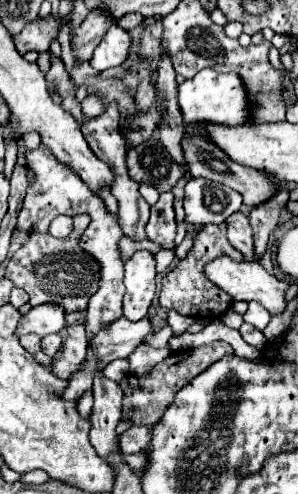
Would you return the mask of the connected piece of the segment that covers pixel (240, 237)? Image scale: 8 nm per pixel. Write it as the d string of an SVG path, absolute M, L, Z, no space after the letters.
M234 212L226 220L226 228L228 228L230 244L236 250L240 250L246 260L250 260L250 256L254 254L254 244L252 244L252 226L248 222L248 217L240 212Z

